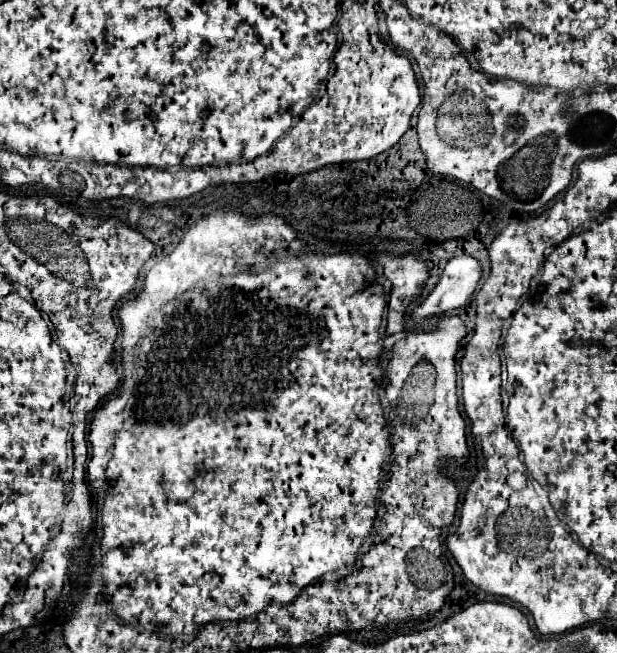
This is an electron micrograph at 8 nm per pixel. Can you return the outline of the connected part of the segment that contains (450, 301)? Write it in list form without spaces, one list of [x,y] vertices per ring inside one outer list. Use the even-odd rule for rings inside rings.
[[[467,254],[451,258],[431,294],[419,306],[413,308],[411,320],[421,322],[463,308],[469,296],[475,292],[479,278],[481,266],[477,260],[473,260]]]

